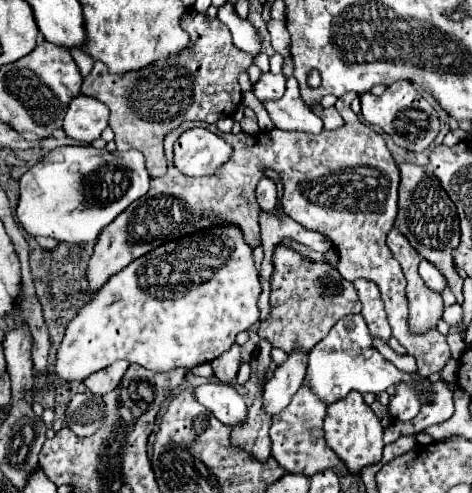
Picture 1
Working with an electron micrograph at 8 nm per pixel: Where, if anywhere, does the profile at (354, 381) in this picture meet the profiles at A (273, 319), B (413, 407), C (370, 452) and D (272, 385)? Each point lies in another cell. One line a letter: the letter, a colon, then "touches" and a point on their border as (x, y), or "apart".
A: touches (333, 325)
B: touches (411, 387)
C: touches (346, 395)
D: touches (306, 365)

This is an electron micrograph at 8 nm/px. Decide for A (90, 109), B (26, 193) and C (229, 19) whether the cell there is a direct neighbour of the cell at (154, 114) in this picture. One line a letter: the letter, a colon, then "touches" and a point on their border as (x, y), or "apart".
A: touches (101, 103)
B: touches (142, 154)
C: touches (232, 37)

